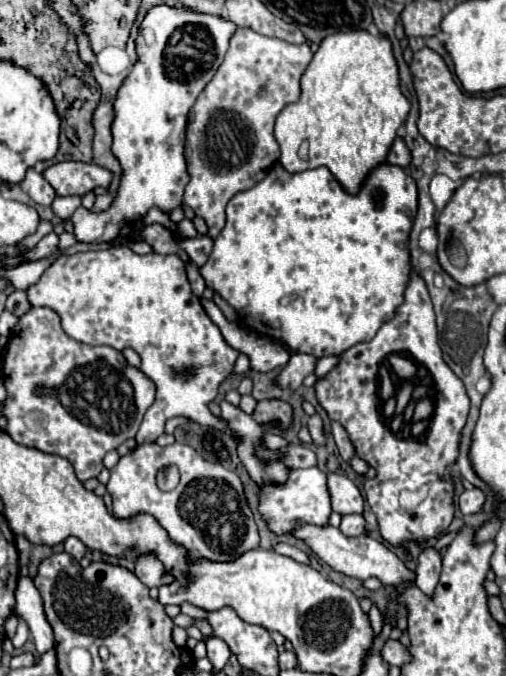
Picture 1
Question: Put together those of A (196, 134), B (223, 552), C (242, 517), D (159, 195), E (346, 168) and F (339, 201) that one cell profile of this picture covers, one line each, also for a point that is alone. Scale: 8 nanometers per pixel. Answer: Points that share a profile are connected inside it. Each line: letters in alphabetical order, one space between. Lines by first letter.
A
B C
D
E
F

